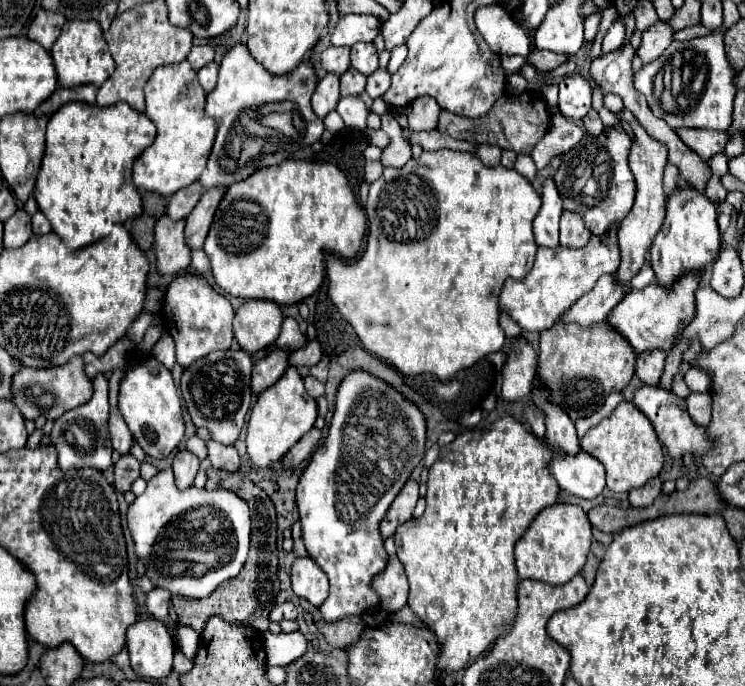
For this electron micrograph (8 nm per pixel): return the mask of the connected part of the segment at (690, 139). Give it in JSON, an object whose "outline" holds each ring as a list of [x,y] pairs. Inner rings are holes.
{"outline":[[[676,129],[678,137],[682,137],[684,145],[690,145],[694,153],[698,153],[704,161],[712,155],[724,151],[726,147],[726,133],[724,131],[710,131],[710,129]]]}

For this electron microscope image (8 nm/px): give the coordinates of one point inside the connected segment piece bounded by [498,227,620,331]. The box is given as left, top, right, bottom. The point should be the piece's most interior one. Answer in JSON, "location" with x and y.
{"location":[559,276]}

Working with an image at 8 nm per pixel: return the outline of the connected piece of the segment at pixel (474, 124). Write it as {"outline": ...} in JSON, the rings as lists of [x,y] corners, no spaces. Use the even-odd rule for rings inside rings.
{"outline":[[[524,91],[516,97],[504,93],[498,99],[498,103],[494,105],[494,109],[490,109],[490,113],[486,113],[486,117],[482,117],[482,119],[458,117],[458,115],[446,113],[446,109],[442,109],[440,111],[440,123],[438,123],[436,129],[442,135],[450,135],[452,139],[462,139],[462,141],[470,141],[470,143],[500,145],[502,149],[512,149],[516,153],[530,155],[534,145],[548,131],[548,127],[550,127],[550,113],[548,113],[548,107],[546,107],[544,99],[538,93]]]}

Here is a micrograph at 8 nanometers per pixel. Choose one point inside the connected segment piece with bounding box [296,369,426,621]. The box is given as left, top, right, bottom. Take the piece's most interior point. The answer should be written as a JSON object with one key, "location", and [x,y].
{"location":[376,437]}

